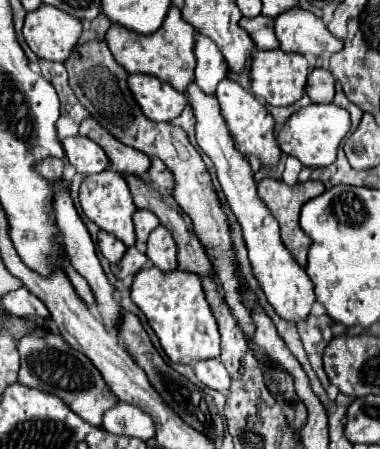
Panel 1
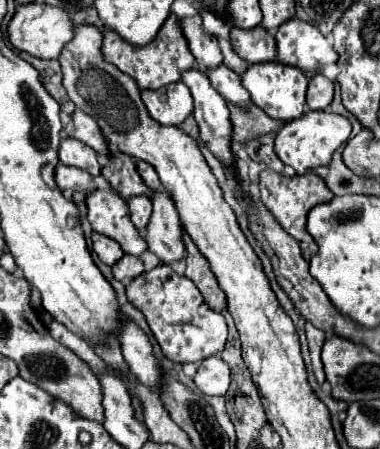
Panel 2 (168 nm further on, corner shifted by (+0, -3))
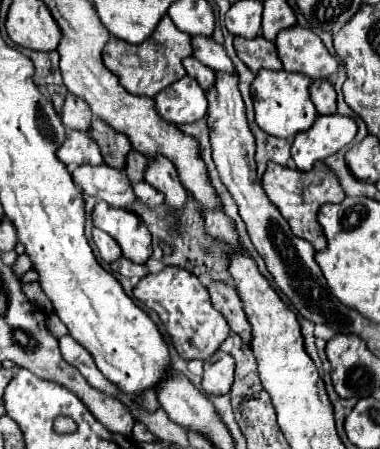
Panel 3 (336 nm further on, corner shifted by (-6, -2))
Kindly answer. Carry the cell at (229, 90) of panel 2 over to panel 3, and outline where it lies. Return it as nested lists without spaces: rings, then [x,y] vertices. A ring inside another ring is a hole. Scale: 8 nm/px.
[[[192,38],[192,48],[194,48],[194,58],[198,58],[202,64],[212,68],[214,72],[222,74],[238,74],[232,60],[228,58],[224,46],[216,44],[212,38]]]

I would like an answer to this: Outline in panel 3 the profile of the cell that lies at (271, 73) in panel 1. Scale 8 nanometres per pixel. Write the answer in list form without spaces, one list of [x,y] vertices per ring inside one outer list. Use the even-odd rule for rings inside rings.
[[[258,70],[252,86],[252,100],[254,100],[254,112],[258,126],[278,138],[294,138],[294,134],[308,130],[314,124],[314,118],[318,116],[314,102],[310,100],[310,78],[306,74],[298,72],[286,72],[286,70]]]

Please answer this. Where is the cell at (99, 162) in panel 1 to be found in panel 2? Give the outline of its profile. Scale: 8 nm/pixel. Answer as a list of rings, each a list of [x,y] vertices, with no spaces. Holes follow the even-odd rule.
[[[64,139],[60,145],[60,163],[80,167],[88,171],[92,177],[100,175],[100,161],[96,157],[96,151],[88,147],[86,143],[80,143],[78,139]]]

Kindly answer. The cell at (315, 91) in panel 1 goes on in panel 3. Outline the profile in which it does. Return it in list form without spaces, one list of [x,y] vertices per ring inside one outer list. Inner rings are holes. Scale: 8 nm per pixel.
[[[328,78],[314,80],[310,86],[312,102],[318,114],[334,114],[336,112],[336,90]]]

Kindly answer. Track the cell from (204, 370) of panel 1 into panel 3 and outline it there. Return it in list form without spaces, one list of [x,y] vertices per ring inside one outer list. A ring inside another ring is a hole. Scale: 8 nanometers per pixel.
[[[218,350],[204,362],[202,388],[206,394],[228,394],[234,380],[234,358]]]

